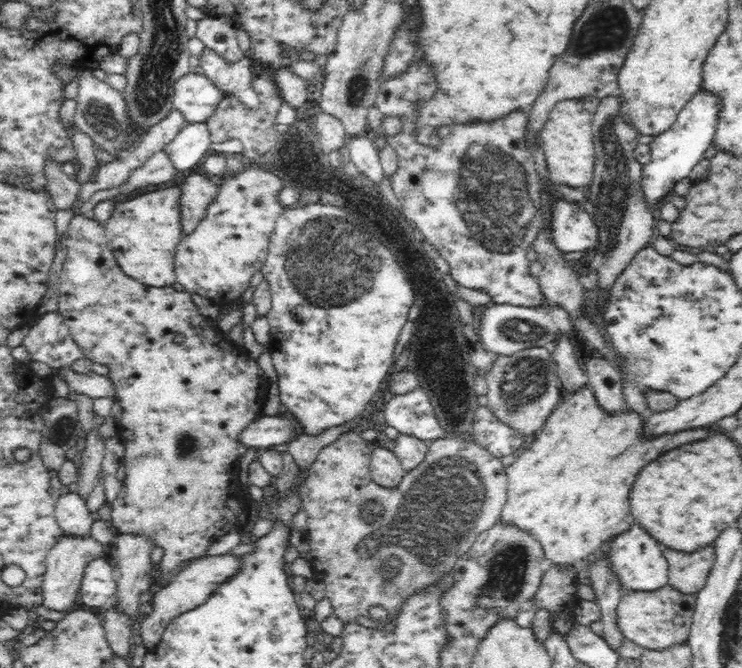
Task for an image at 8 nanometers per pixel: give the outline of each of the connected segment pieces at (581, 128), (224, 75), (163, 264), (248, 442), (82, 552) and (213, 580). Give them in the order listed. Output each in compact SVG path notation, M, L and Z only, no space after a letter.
M576 99L557 102L551 110L540 135L549 179L555 186L566 185L587 190L591 184L596 160L592 122L593 114L587 112Z
M206 47L200 56L200 67L204 75L225 95L236 96L246 107L256 108L260 104L258 95L252 89L252 58L240 62L227 62L211 48Z
M176 186L148 192L126 202L116 203L114 212L105 225L110 248L124 274L146 286L170 287L175 282L175 250L184 235L181 229L180 194L182 194L180 188Z
M287 413L280 415L260 415L239 434L242 450L247 447L256 449L283 449L288 441L295 439L301 427L295 418Z
M90 535L84 538L76 536L62 536L50 548L46 556L46 572L42 582L43 605L56 612L73 611L77 598L80 598L79 588L84 578L85 569L90 562L104 554L104 546Z
M226 554L200 557L198 559L194 559L186 568L182 569L181 572L174 577L174 580L170 581L167 585L154 588L151 591L152 609L154 609L154 612L146 615L139 623L140 636L145 648L149 651L155 647L160 642L164 629L172 622L172 620L174 620L174 618L176 618L176 616L180 616L180 614L194 610L194 608L198 608L198 606L206 602L206 600L208 600L208 598L216 592L215 590L218 585L222 584L226 580L230 580L230 578L234 578L234 576L240 572L240 568L242 568L242 558L238 555Z

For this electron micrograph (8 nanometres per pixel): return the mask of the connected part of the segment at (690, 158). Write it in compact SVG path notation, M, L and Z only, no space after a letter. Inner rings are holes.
M700 90L680 110L676 123L670 130L656 135L654 140L649 143L650 161L641 165L641 183L644 199L652 210L656 204L663 202L663 197L672 192L676 182L688 177L692 168L704 158L704 152L710 148L713 136L716 134L720 107L721 99L718 95Z

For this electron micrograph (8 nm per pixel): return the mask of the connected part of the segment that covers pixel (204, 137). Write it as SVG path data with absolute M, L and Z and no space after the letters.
M188 123L163 151L179 172L194 171L211 150L212 140L206 123Z

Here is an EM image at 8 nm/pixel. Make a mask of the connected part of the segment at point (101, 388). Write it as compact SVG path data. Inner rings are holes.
M70 367L56 370L53 374L64 379L70 390L86 394L90 398L110 398L115 396L116 389L109 375L100 375L91 371L90 373L75 373Z

